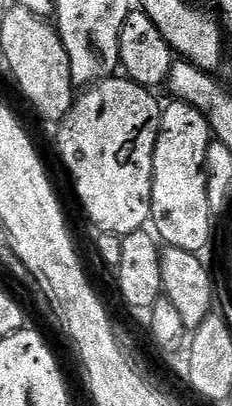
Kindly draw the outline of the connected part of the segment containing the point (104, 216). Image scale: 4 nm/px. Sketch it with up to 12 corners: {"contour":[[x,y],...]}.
{"contour":[[114,75],[74,100],[57,149],[97,233],[153,216],[162,102]]}

